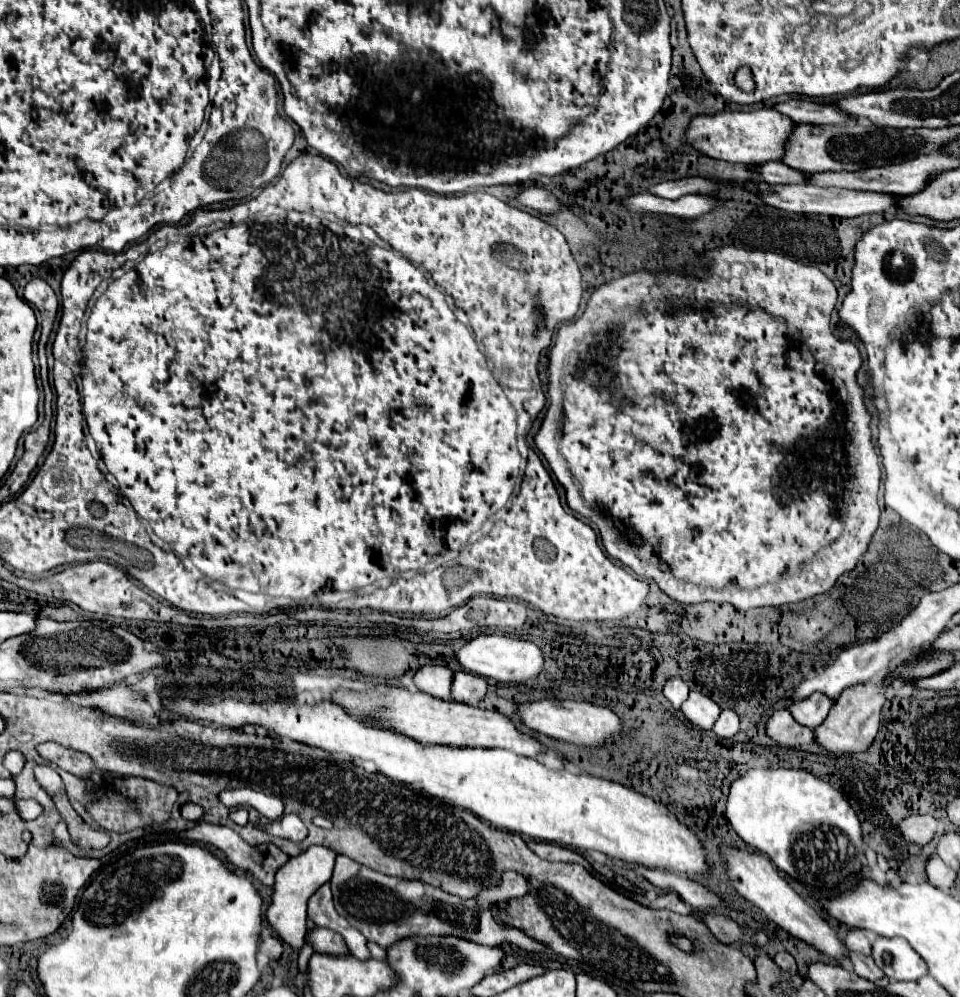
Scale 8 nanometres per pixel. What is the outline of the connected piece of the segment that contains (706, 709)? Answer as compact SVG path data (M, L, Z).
M697 691L689 693L689 699L683 703L681 711L689 719L691 725L695 725L703 731L709 731L721 713L721 709L715 701L711 701L707 695L697 693Z

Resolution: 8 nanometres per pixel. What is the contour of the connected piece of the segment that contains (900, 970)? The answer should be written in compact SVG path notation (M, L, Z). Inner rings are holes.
M879 937L873 945L873 959L893 981L917 981L929 973L925 961L921 961L915 949L911 949L911 945L901 937Z

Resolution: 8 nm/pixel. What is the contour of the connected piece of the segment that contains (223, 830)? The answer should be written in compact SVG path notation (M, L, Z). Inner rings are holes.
M199 823L197 827L193 827L193 829L189 829L189 831L183 831L183 839L189 841L189 843L203 843L203 845L213 845L213 847L221 849L221 851L225 853L227 861L229 861L233 867L237 867L237 869L241 869L241 871L253 875L253 877L255 877L261 885L265 885L265 887L273 887L273 877L275 877L277 869L283 867L283 865L287 863L287 859L289 859L279 847L275 847L275 845L271 845L271 843L251 847L251 845L247 845L243 839L239 841L239 835L237 835L233 829L229 829L229 827L219 827L219 825L209 825L209 823Z

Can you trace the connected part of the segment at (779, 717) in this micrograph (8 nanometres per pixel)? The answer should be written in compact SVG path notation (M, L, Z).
M779 709L767 719L767 735L781 747L805 747L813 743L813 729L797 725L789 709Z

